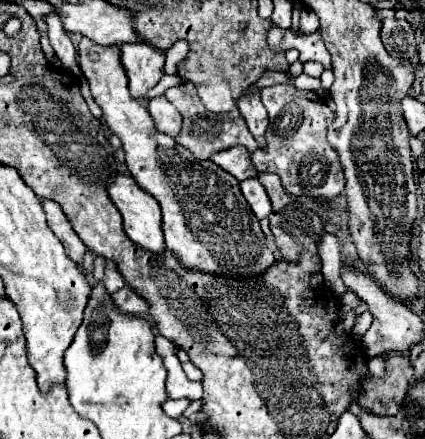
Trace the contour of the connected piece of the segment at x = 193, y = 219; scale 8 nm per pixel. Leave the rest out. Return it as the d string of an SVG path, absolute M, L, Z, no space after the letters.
M82 38L80 46L80 70L84 72L92 96L96 104L104 112L104 120L108 128L120 136L122 148L126 152L126 166L134 180L152 194L160 208L162 208L162 230L166 238L166 248L180 260L180 264L188 270L200 270L208 274L226 274L226 276L254 276L264 274L264 270L272 264L276 264L278 252L274 254L266 238L260 230L258 218L252 214L246 198L240 192L240 182L232 178L226 170L220 170L212 160L198 160L188 150L184 150L174 138L164 136L156 130L152 116L148 114L146 106L142 106L138 100L134 100L128 94L128 74L124 74L124 66L120 66L120 48L118 46L98 46L90 38Z

